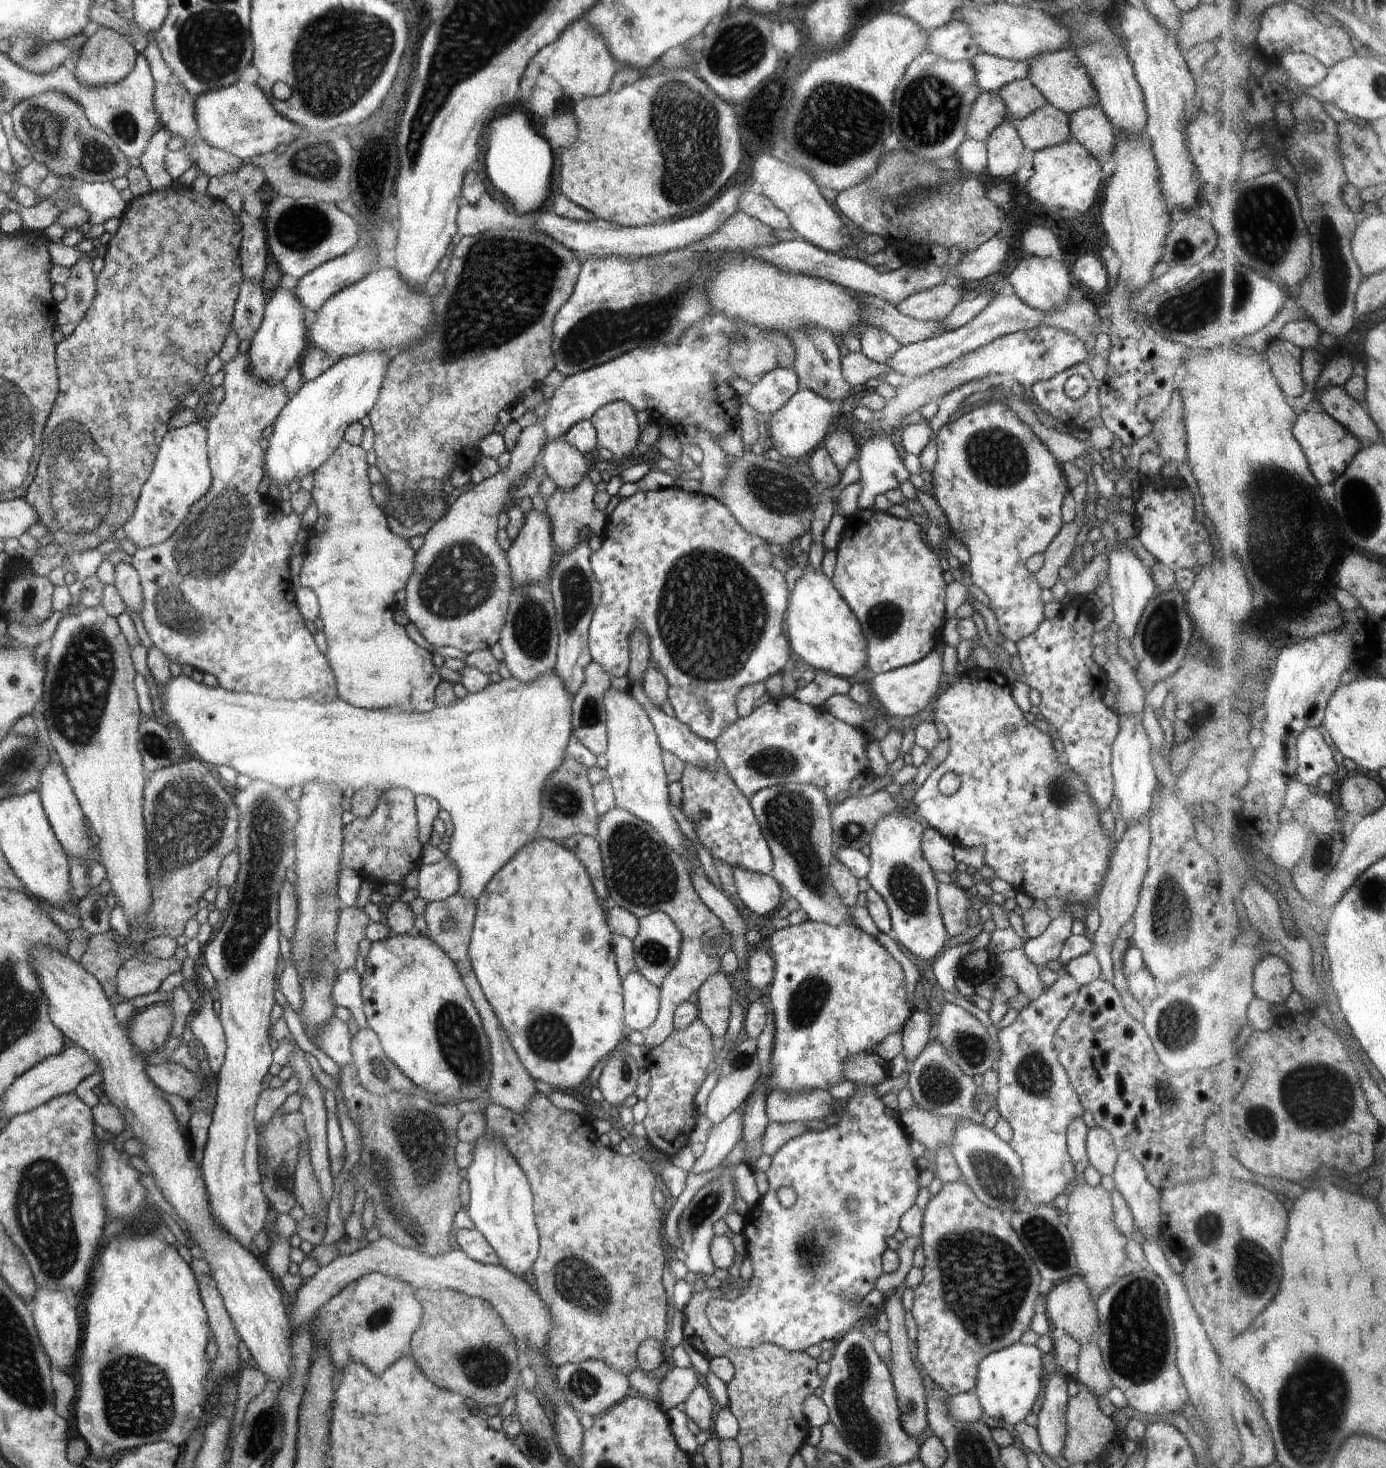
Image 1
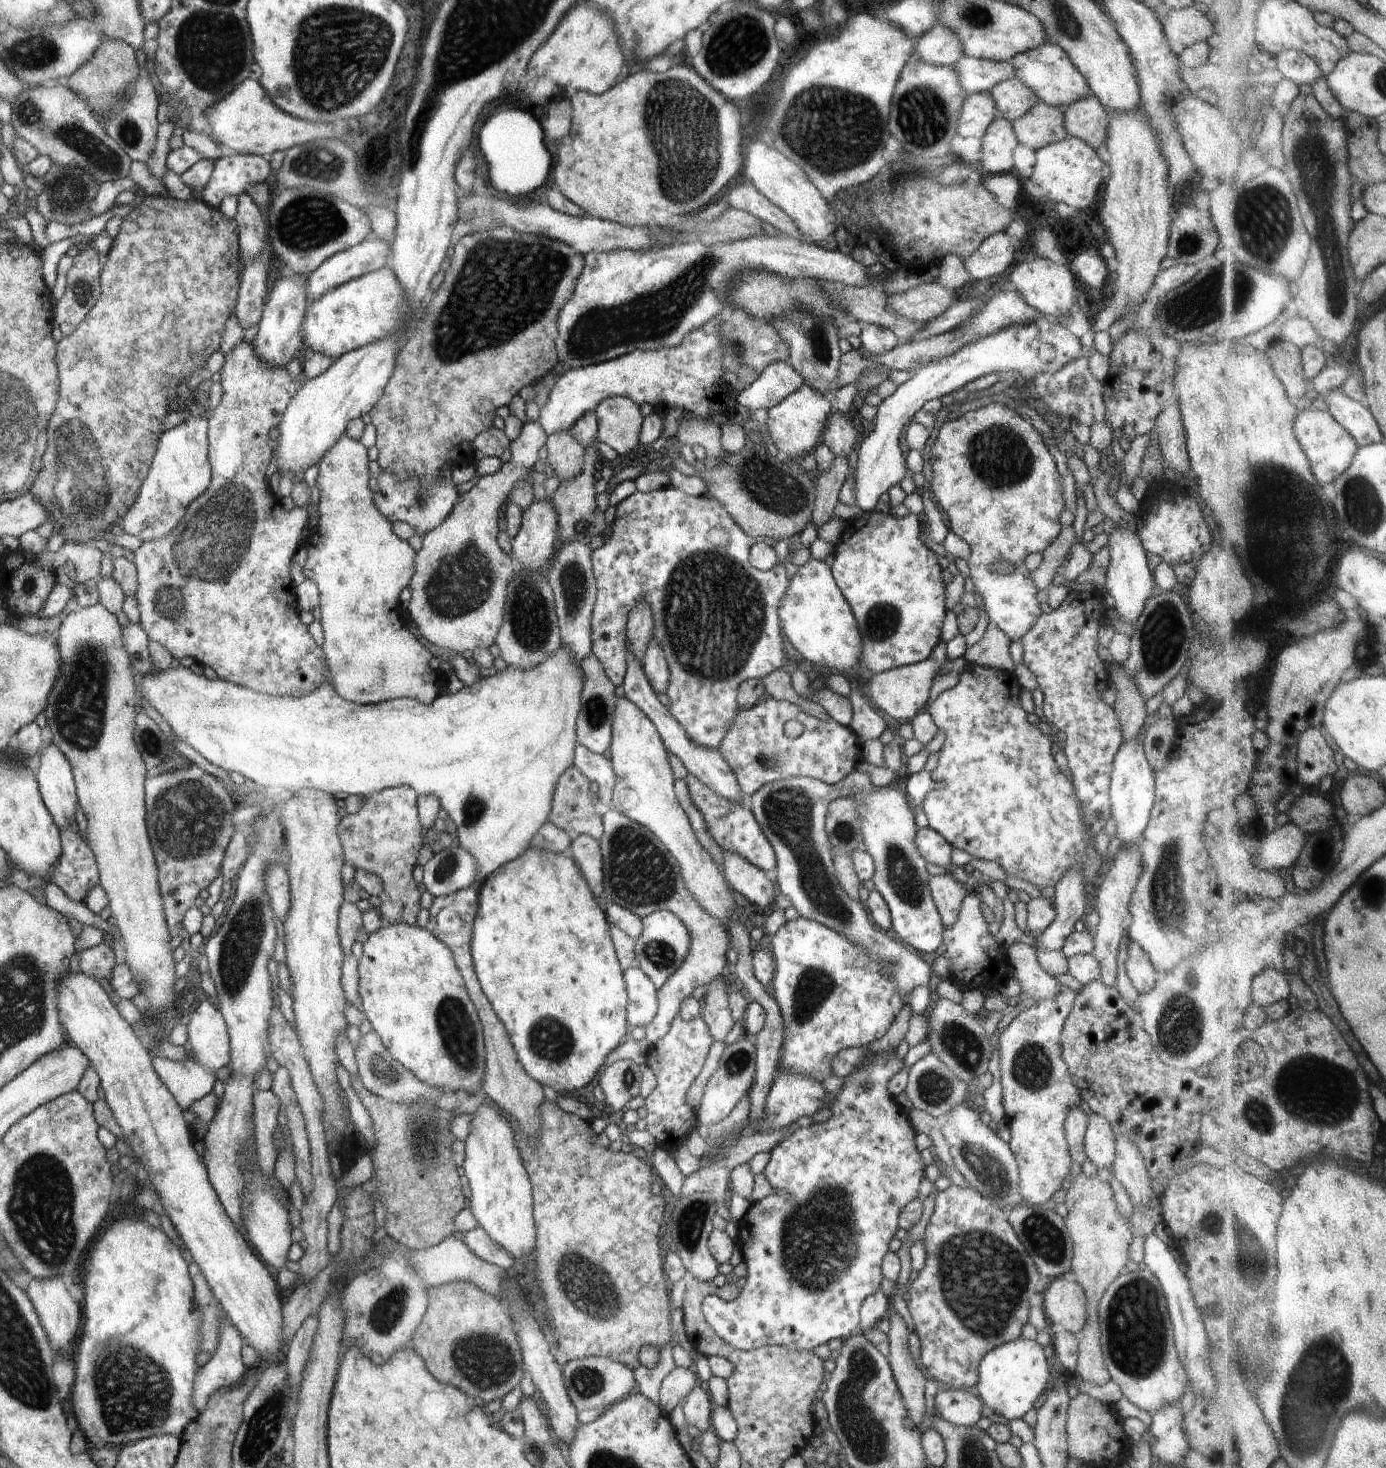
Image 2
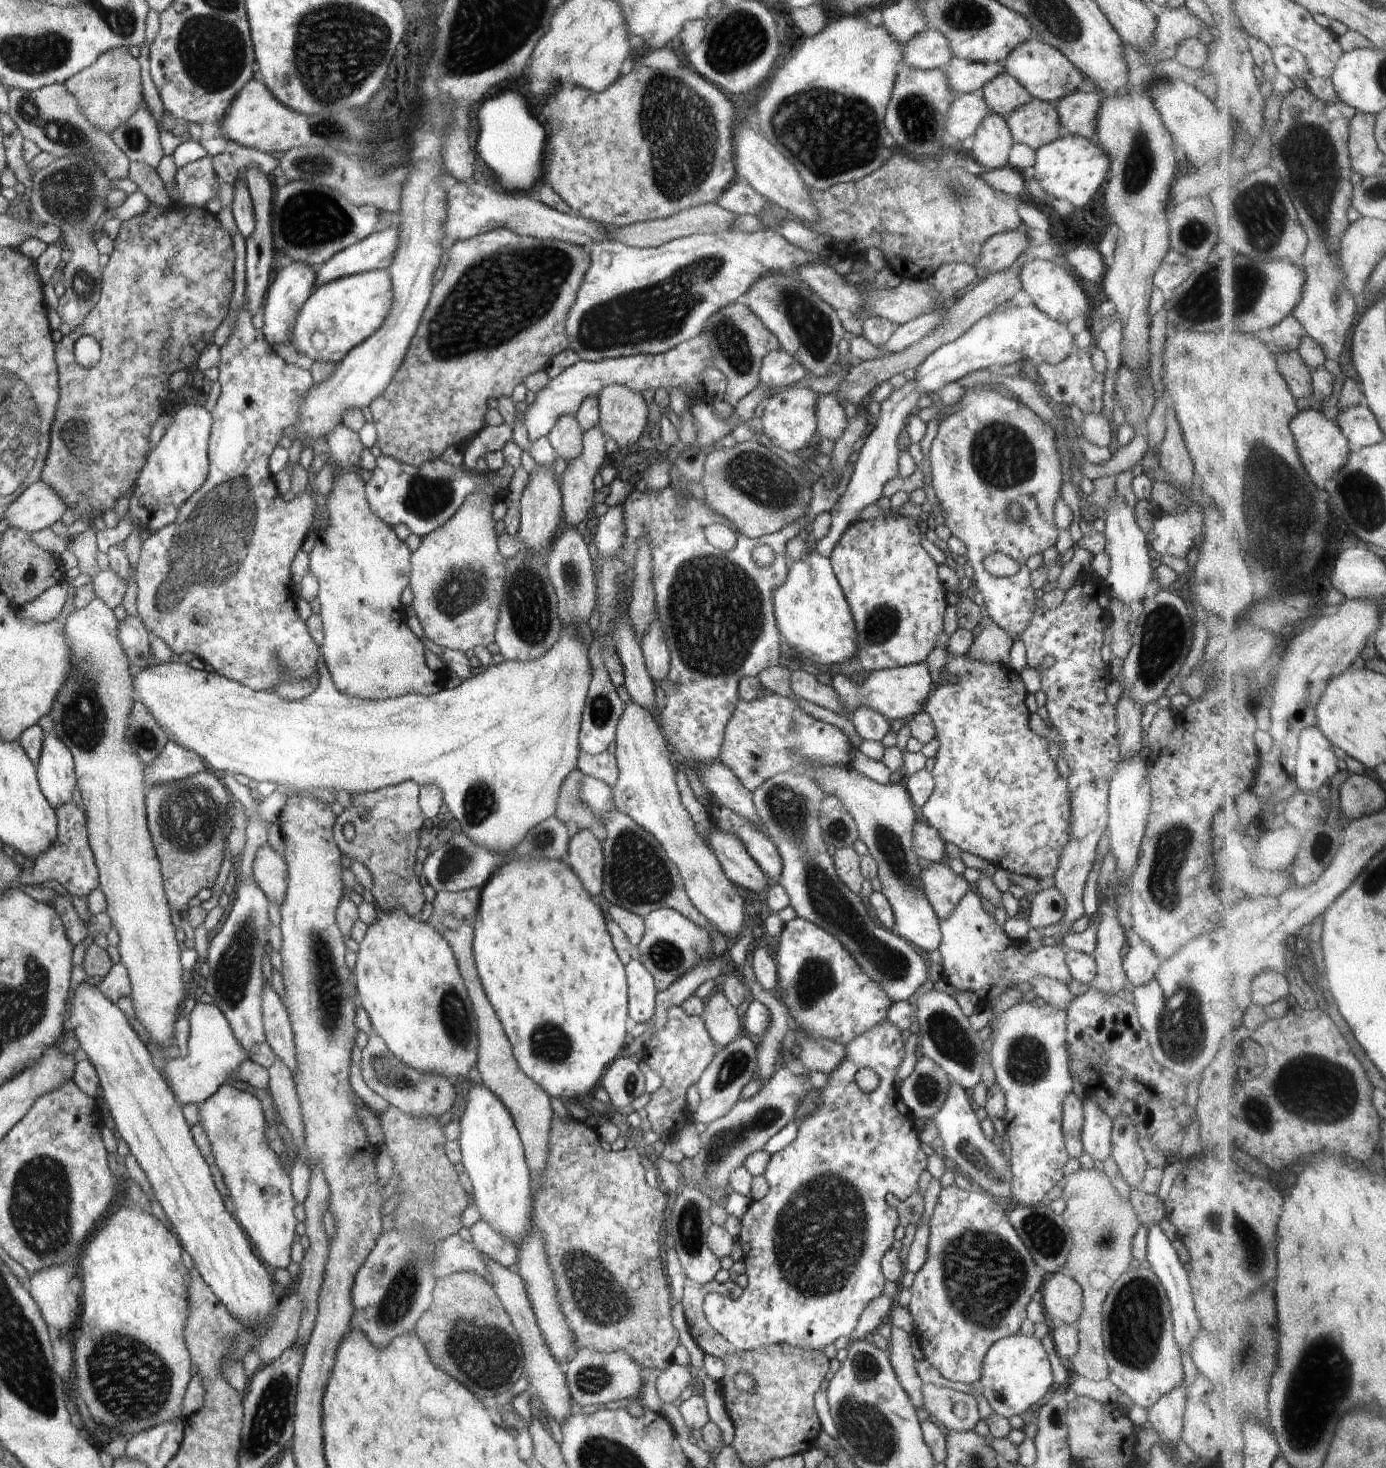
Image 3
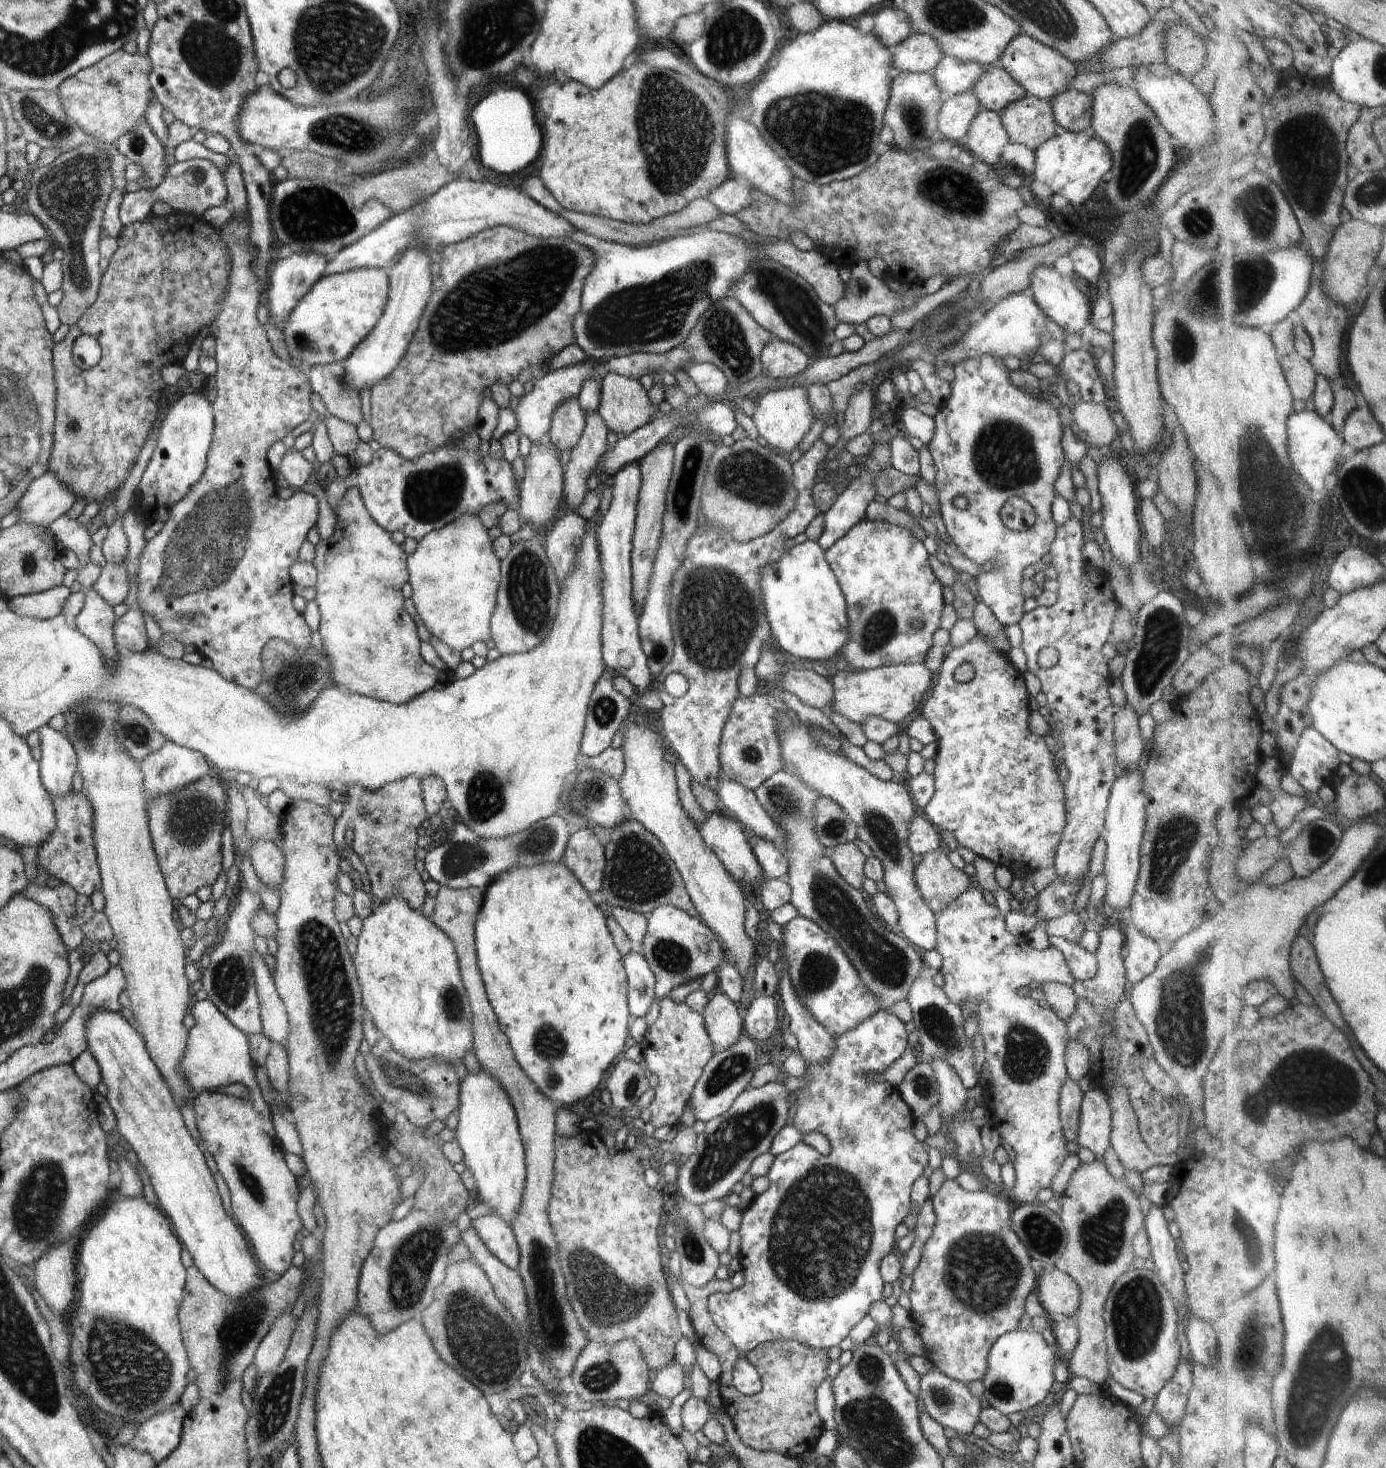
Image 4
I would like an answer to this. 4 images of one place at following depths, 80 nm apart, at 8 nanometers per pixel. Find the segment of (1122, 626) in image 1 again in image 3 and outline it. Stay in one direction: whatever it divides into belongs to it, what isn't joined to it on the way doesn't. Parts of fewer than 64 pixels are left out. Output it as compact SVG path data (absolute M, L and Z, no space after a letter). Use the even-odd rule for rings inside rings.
M1115 494L1105 511L1105 552L1109 558L1109 573L1104 579L1107 594L1111 599L1119 600L1123 605L1132 608L1132 604L1144 599L1148 582L1152 582L1152 568L1148 556L1145 532L1139 527L1135 509L1129 508Z

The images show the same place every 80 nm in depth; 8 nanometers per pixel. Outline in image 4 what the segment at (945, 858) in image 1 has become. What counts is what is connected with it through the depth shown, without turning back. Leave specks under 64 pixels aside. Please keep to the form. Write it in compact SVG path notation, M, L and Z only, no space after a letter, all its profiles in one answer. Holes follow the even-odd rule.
M915 815L909 824L908 844L913 854L930 854L944 848L939 830L925 816Z

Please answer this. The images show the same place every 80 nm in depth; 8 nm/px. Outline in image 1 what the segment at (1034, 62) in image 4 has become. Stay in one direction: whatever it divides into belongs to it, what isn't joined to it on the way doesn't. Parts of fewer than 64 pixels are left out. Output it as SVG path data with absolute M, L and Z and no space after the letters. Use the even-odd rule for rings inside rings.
M1060 49L1037 54L1026 60L1029 64L1028 80L1044 95L1044 98L1054 108L1068 115L1085 107L1099 106L1099 98L1080 59L1072 51Z

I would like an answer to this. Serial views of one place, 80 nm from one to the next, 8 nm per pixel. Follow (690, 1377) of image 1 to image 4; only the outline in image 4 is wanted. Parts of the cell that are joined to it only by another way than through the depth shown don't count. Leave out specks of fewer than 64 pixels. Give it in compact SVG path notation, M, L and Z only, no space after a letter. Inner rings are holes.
M676 1362L653 1372L650 1390L655 1394L672 1400L688 1386L687 1370Z

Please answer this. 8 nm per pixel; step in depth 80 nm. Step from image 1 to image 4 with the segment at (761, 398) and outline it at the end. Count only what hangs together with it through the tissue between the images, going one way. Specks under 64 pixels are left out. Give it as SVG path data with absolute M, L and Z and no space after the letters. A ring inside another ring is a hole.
M774 336L761 352L762 374L770 379L792 379L803 373L810 363L798 347Z

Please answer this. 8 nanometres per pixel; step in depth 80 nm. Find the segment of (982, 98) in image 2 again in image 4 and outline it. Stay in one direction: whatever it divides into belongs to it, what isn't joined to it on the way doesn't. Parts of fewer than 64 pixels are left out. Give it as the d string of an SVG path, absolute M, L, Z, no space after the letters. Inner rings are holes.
M972 91L945 98L937 118L939 134L961 145L981 108Z

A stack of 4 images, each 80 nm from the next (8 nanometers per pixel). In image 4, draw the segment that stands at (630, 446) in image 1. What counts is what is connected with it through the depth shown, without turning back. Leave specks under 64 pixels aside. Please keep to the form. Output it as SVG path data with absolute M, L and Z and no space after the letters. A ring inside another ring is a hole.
M606 375L601 382L598 413L605 422L607 429L614 432L619 439L648 424L654 418L654 415L668 413L671 408L665 400L658 405L653 405L647 391L638 381L620 375Z

